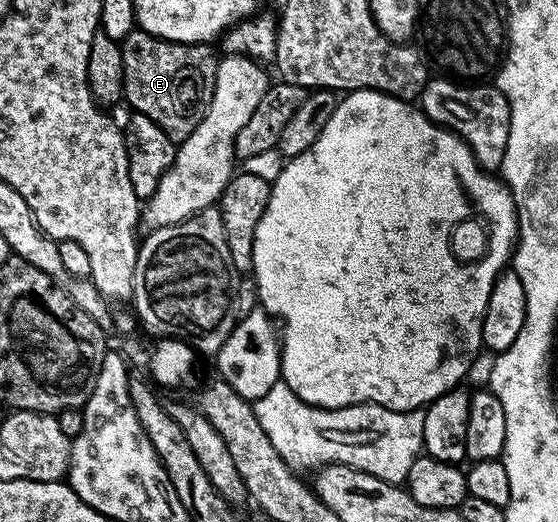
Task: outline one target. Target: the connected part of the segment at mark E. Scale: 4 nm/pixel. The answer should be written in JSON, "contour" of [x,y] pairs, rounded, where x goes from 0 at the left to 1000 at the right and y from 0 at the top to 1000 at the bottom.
{"contour":[[[246,54],[229,67],[215,86],[219,92],[219,113],[222,115],[222,169],[219,170],[219,178],[222,182],[224,201],[233,201],[235,205],[231,209],[238,213],[238,216],[265,222],[265,230],[272,230],[280,239],[283,239],[285,245],[301,259],[306,272],[324,276],[351,245],[351,238],[358,238],[358,230],[366,230],[366,222],[376,205],[380,176],[384,174],[384,163],[387,161],[387,138],[391,136],[391,121],[394,117],[392,105],[384,105],[382,94],[385,90],[376,84],[349,84],[346,80],[303,80],[301,77],[281,73],[280,69],[272,69],[265,61],[258,61]]]}

